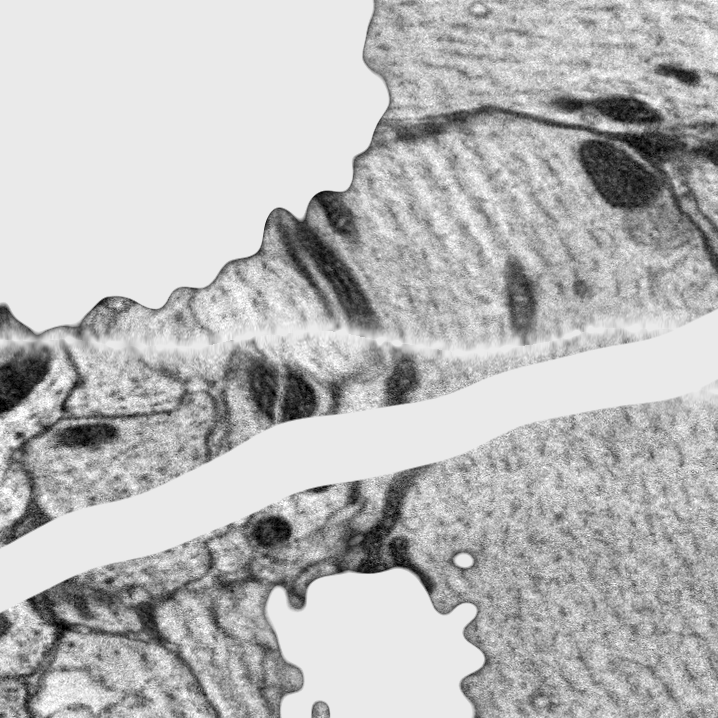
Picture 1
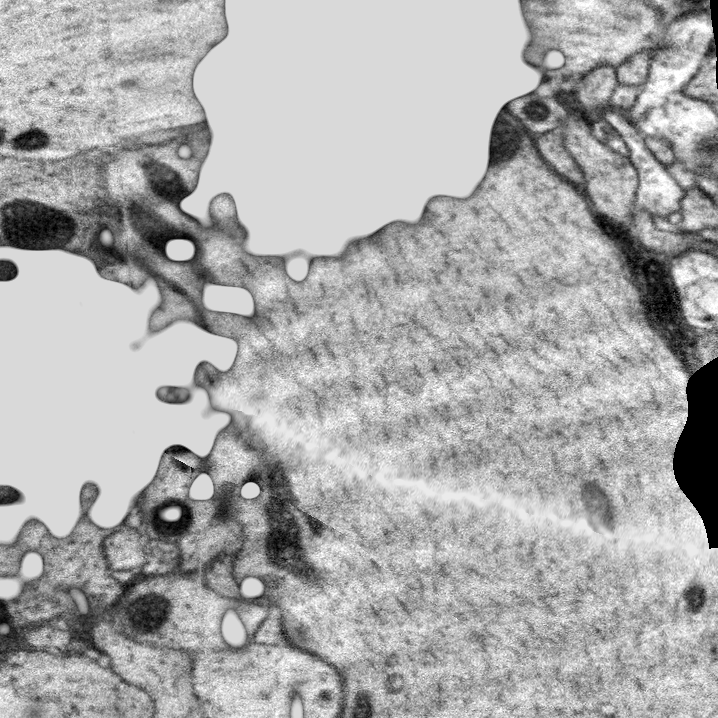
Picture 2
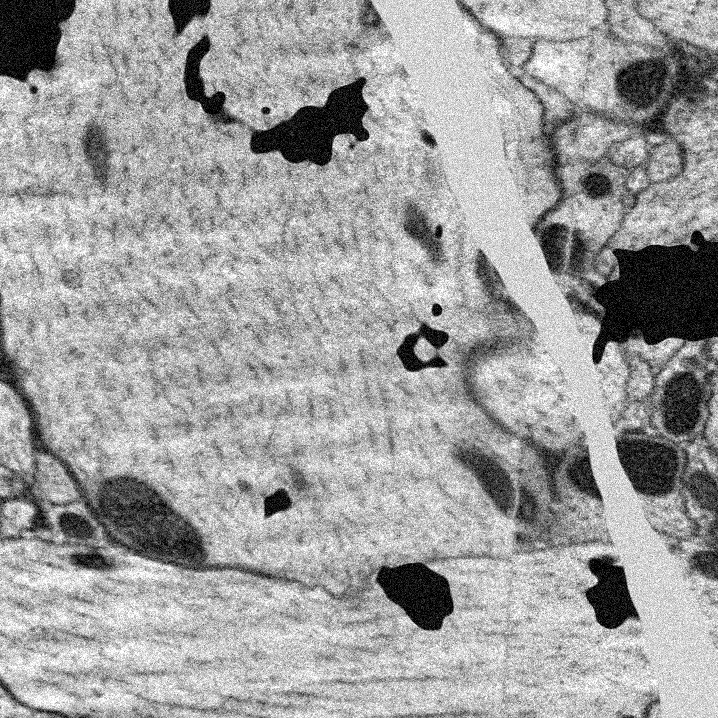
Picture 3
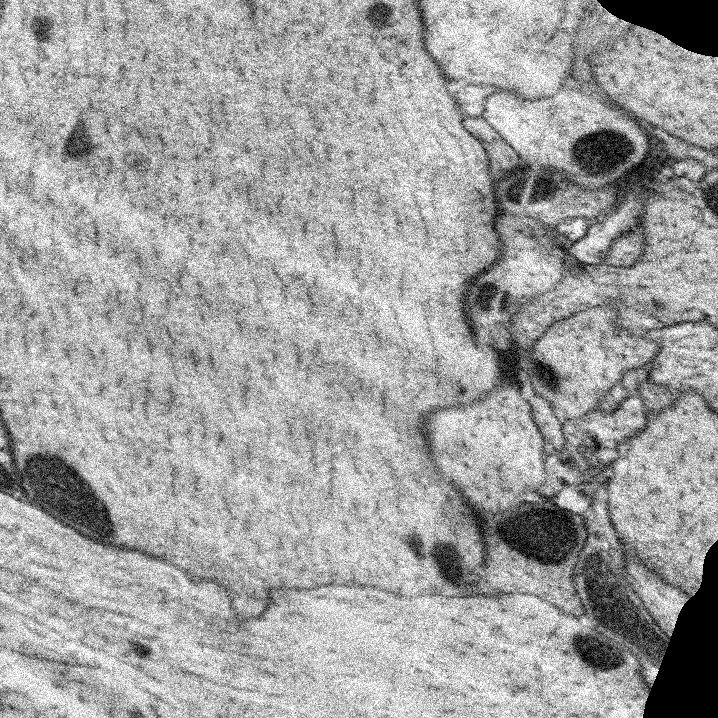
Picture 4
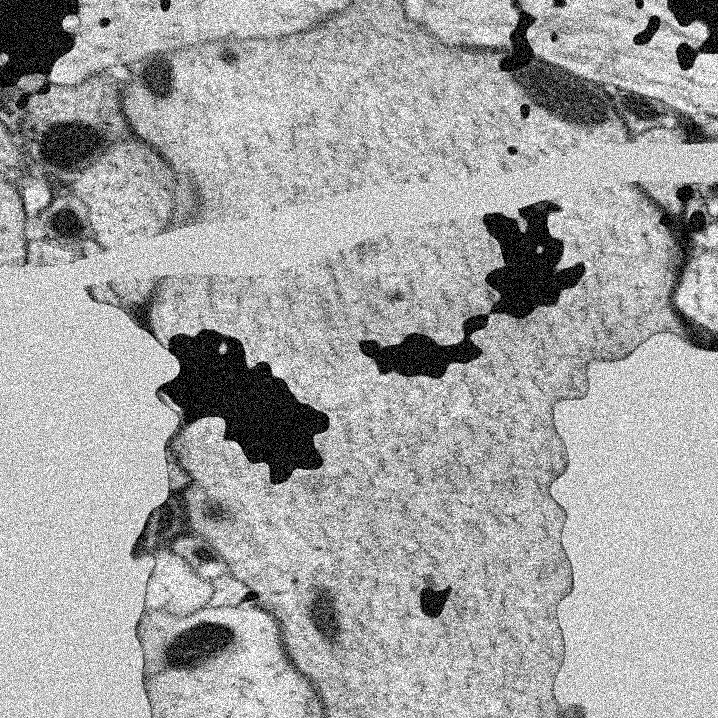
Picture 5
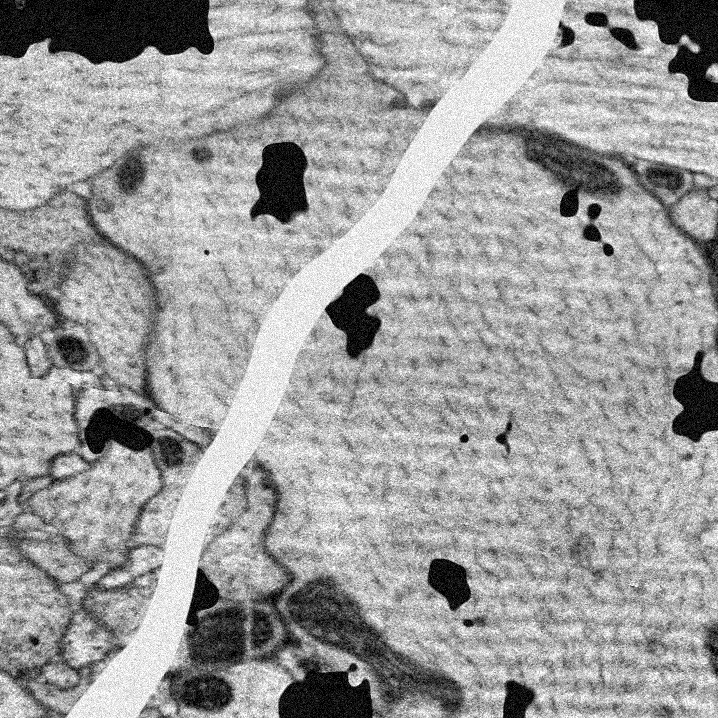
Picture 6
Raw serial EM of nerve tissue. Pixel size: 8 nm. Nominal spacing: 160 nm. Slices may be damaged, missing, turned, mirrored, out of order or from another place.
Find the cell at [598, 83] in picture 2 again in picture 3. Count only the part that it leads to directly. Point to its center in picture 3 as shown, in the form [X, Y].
[12, 515]

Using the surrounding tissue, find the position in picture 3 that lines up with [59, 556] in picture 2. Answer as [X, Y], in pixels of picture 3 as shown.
[712, 165]

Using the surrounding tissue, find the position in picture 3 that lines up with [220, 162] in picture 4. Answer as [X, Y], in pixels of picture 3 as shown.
[225, 179]

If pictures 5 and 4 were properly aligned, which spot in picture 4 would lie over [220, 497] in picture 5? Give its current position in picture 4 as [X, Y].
[461, 193]

